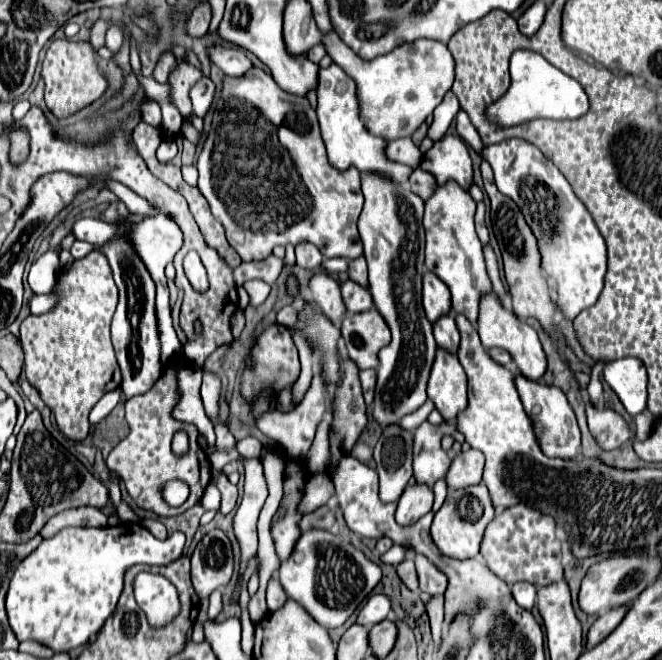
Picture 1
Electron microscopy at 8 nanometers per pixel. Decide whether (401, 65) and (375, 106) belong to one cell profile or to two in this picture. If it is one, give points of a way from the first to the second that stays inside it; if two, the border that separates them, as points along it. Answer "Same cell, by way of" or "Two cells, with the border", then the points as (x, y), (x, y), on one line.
Same cell, by way of (390, 68)

